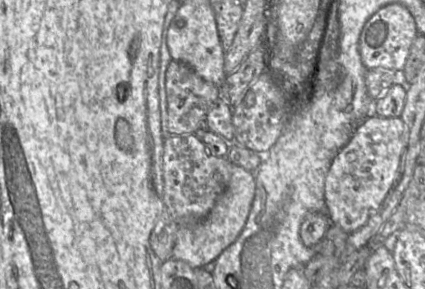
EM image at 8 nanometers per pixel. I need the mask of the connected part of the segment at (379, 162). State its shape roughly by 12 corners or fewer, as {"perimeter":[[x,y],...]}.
{"perimeter":[[372,114],[332,161],[324,198],[347,234],[389,193],[401,117]]}

